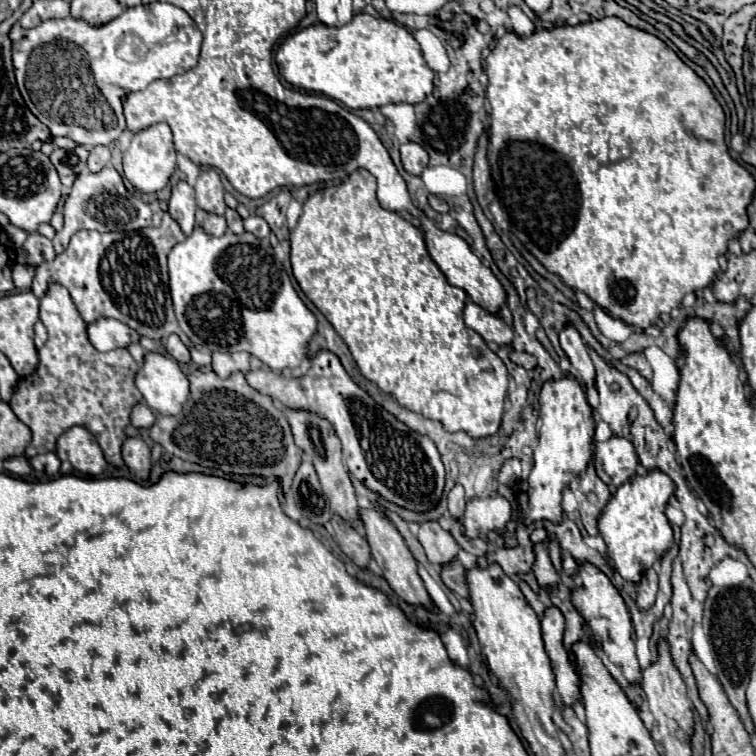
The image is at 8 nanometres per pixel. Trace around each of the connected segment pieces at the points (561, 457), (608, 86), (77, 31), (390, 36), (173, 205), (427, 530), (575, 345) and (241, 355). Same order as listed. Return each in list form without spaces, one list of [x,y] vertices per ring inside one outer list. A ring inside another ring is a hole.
[[[559,378],[549,380],[541,388],[541,418],[543,426],[539,430],[539,444],[533,450],[533,470],[526,486],[519,486],[528,498],[519,502],[527,505],[526,516],[523,523],[527,526],[536,522],[561,520],[561,492],[565,484],[575,480],[589,464],[591,458],[591,442],[595,434],[595,418],[593,408],[587,402],[587,396],[581,384],[573,378]]]
[[[605,16],[605,18],[599,18],[599,20],[589,20],[589,22],[583,22],[583,24],[577,24],[577,26],[569,26],[569,24],[563,24],[563,26],[555,26],[555,28],[541,28],[541,30],[535,30],[533,34],[529,36],[519,36],[517,32],[509,30],[505,32],[505,36],[497,38],[495,40],[495,48],[489,52],[489,56],[485,58],[485,72],[489,76],[489,84],[487,84],[487,100],[491,104],[491,116],[489,116],[489,144],[487,144],[487,160],[489,160],[489,168],[491,168],[491,178],[493,178],[493,186],[495,186],[495,194],[497,194],[497,200],[499,204],[503,206],[503,210],[507,212],[509,216],[509,222],[511,222],[511,232],[523,242],[523,246],[553,274],[557,274],[567,286],[571,288],[577,288],[581,292],[585,292],[597,306],[605,306],[609,308],[613,314],[617,314],[619,318],[623,318],[627,324],[631,324],[633,328],[637,330],[643,330],[645,326],[649,324],[655,324],[659,314],[661,312],[671,312],[675,306],[681,304],[683,296],[687,292],[693,292],[693,290],[699,290],[699,288],[705,288],[719,272],[719,256],[723,256],[727,252],[727,242],[729,238],[741,234],[745,228],[747,228],[747,206],[751,202],[751,196],[755,192],[755,180],[753,176],[741,166],[737,164],[731,156],[729,156],[729,150],[725,146],[725,112],[721,108],[721,104],[715,100],[711,88],[707,86],[707,82],[703,78],[699,78],[663,40],[659,40],[657,36],[653,36],[651,32],[647,30],[641,30],[641,28],[635,28],[635,26],[629,26],[627,22],[623,22],[621,18],[617,16]]]
[[[153,2],[147,6],[125,8],[121,16],[101,26],[91,26],[89,22],[73,16],[65,20],[53,18],[35,28],[23,28],[21,24],[13,24],[9,38],[13,44],[13,68],[17,76],[17,86],[27,108],[51,130],[51,136],[67,136],[83,146],[107,146],[115,142],[127,128],[123,116],[123,102],[127,94],[143,90],[157,78],[173,78],[195,68],[199,62],[199,50],[203,42],[203,34],[199,32],[191,16],[169,2]],[[175,28],[187,34],[187,42],[179,42],[177,38],[173,38]],[[127,34],[141,38],[147,46],[143,56],[139,54],[139,58],[133,62],[119,56],[119,44]]]
[[[359,12],[353,20],[339,28],[329,28],[325,24],[313,24],[307,28],[289,34],[275,52],[279,74],[293,86],[321,92],[343,106],[357,110],[357,108],[381,108],[389,102],[409,102],[417,104],[433,90],[433,70],[427,66],[417,40],[405,26],[399,26],[393,20],[385,20],[381,16],[371,16]]]
[[[179,180],[173,188],[171,188],[171,198],[169,198],[169,214],[177,220],[177,224],[181,226],[181,230],[189,236],[193,226],[195,226],[195,210],[197,210],[197,202],[195,202],[195,190],[185,182]]]
[[[427,520],[419,526],[417,540],[427,552],[429,562],[433,564],[447,564],[457,556],[457,542],[451,538],[449,532],[445,532],[437,520]]]
[[[567,324],[559,334],[559,342],[561,342],[561,348],[565,350],[567,358],[571,360],[571,364],[579,370],[585,384],[591,386],[593,378],[595,378],[595,368],[593,368],[593,362],[587,354],[587,346],[585,346],[581,334],[577,332],[577,328],[573,324]]]
[[[215,352],[211,366],[215,374],[221,378],[227,378],[231,372],[237,372],[237,370],[245,374],[249,370],[249,354],[247,352],[235,352],[235,354]]]

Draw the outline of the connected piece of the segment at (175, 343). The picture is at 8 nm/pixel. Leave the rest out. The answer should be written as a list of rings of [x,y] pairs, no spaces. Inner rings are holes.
[[[171,334],[169,338],[165,338],[165,340],[163,340],[163,344],[165,344],[165,348],[167,348],[169,356],[173,356],[179,364],[187,364],[187,362],[191,360],[187,346],[181,342],[181,338],[179,338],[177,334]]]

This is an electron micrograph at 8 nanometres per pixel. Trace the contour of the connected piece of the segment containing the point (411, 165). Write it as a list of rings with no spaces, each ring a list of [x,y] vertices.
[[[405,142],[405,144],[401,144],[401,162],[409,174],[419,176],[429,162],[429,154],[417,142]]]

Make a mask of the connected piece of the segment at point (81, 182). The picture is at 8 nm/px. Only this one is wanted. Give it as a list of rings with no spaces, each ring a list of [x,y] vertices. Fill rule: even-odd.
[[[105,166],[101,172],[81,172],[71,186],[71,192],[65,200],[65,226],[61,232],[55,234],[53,244],[57,254],[61,254],[71,236],[83,228],[97,230],[97,232],[123,232],[123,230],[141,230],[151,224],[151,208],[147,202],[137,202],[133,196],[129,196],[123,178],[113,166]]]

